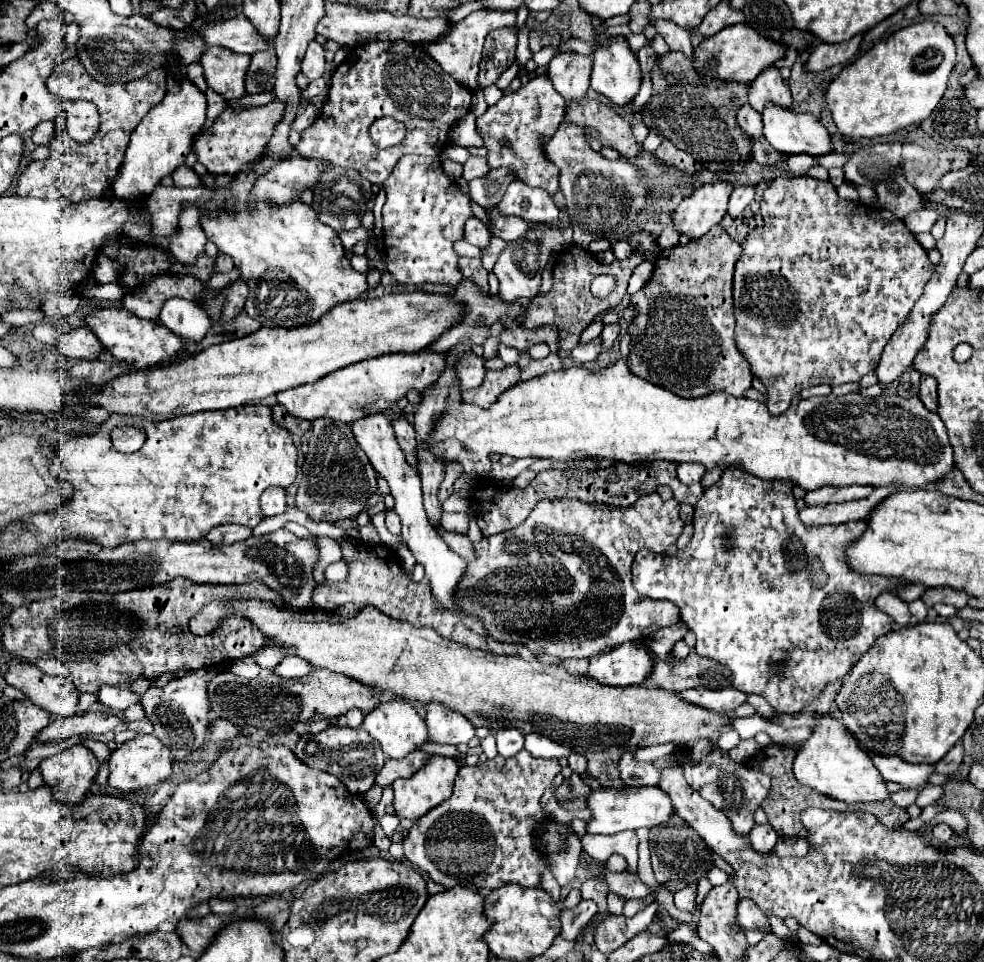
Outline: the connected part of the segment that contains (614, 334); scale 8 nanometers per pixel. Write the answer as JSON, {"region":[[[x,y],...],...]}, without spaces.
{"region":[[[609,323],[609,325],[603,327],[603,333],[601,333],[601,337],[603,337],[603,351],[611,349],[611,345],[613,345],[613,343],[617,341],[617,337],[619,337],[619,331],[621,331],[619,323]]]}

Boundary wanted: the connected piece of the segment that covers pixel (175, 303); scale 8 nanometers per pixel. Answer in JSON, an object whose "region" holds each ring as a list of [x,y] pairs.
{"region":[[[181,297],[165,301],[159,317],[167,329],[191,343],[201,343],[211,329],[207,313],[195,301],[187,301]]]}

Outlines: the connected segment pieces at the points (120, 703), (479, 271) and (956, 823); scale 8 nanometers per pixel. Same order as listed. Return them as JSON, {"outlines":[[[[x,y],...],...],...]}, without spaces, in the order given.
{"outlines":[[[[103,685],[99,689],[97,697],[99,697],[101,705],[107,705],[107,707],[113,707],[119,711],[125,711],[131,705],[141,705],[141,695],[133,693],[129,687],[107,687],[107,685]]],[[[461,257],[459,259],[459,269],[463,273],[465,279],[471,279],[473,283],[477,283],[485,293],[489,293],[489,285],[487,285],[487,271],[481,265],[481,259],[469,259],[469,257]]],[[[941,811],[941,813],[937,813],[929,823],[927,823],[927,827],[935,827],[935,825],[939,825],[939,823],[947,823],[955,833],[959,833],[959,835],[963,835],[965,833],[965,829],[967,829],[967,819],[961,815],[961,813],[957,813],[957,811]]]]}

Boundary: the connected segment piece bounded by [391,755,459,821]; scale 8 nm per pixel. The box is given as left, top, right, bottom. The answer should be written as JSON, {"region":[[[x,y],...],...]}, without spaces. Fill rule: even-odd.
{"region":[[[433,755],[433,761],[429,761],[429,765],[425,765],[425,769],[419,769],[411,779],[397,779],[391,787],[395,793],[393,799],[393,809],[399,817],[405,819],[419,819],[423,817],[427,811],[431,811],[433,807],[437,807],[439,803],[443,803],[445,799],[449,799],[453,795],[453,781],[457,777],[459,765],[451,759],[451,757],[441,757],[441,755]]]}

